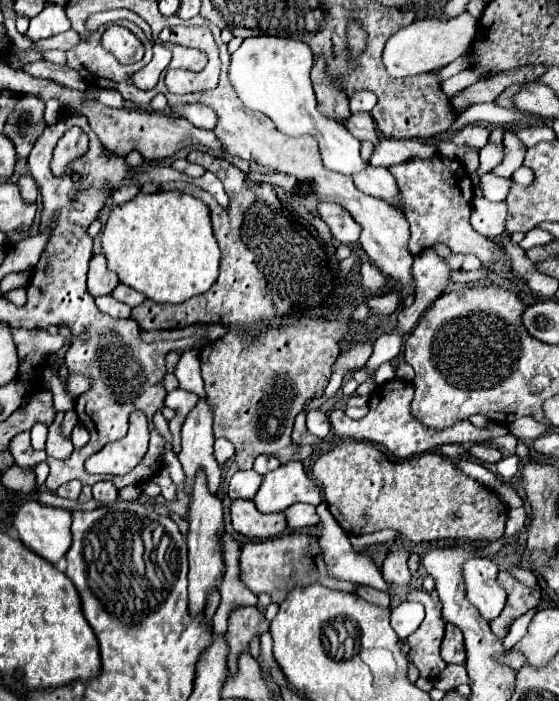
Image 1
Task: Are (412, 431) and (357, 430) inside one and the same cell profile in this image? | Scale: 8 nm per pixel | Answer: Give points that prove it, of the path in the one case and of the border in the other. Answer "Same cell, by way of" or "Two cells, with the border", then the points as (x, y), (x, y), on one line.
Same cell, by way of (395, 429)

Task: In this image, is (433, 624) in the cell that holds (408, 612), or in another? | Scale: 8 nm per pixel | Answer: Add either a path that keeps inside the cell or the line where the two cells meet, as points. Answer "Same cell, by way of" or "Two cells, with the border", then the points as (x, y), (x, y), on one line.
Two cells, with the border (405, 641), (418, 629), (426, 617), (424, 605), (409, 601)

